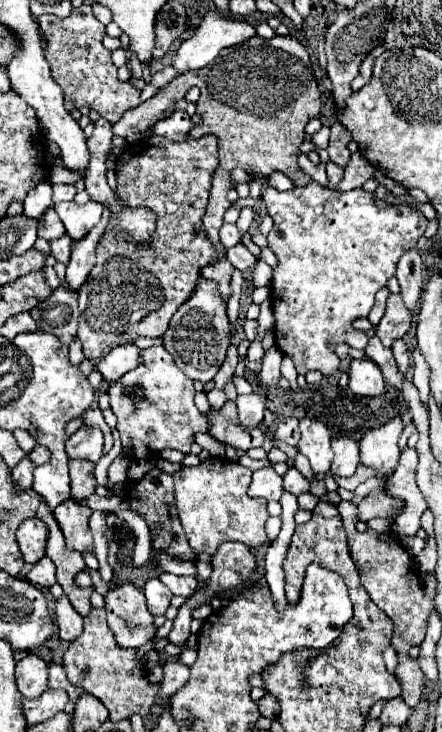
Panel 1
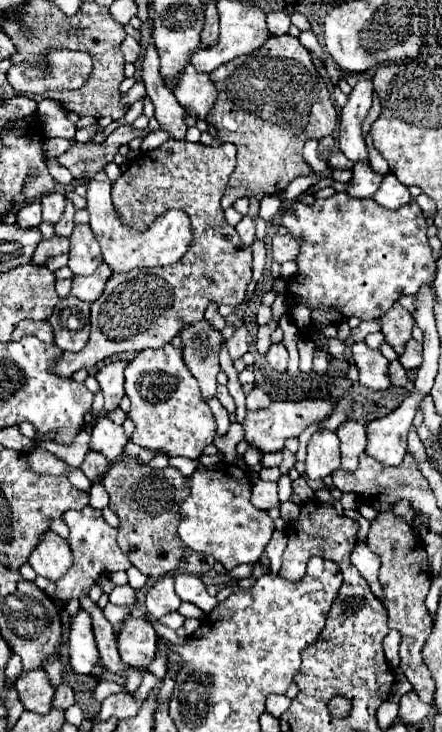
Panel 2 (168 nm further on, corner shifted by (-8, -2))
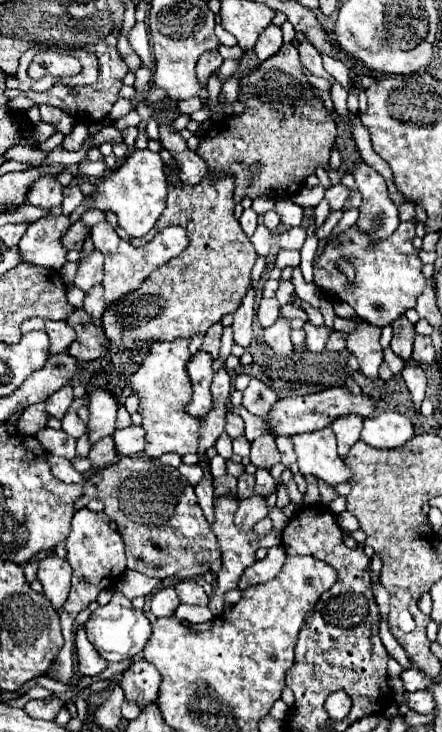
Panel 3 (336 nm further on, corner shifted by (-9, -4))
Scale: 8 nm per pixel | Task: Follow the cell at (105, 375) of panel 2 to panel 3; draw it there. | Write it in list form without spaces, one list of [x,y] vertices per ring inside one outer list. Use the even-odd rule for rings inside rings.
[[[96,388],[90,394],[90,420],[86,424],[86,432],[90,434],[92,444],[116,430],[118,406],[118,398],[108,388]]]

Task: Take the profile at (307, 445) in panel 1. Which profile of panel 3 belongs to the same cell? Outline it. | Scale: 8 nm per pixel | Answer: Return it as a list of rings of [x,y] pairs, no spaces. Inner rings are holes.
[[[332,428],[292,436],[298,454],[298,468],[302,474],[312,474],[326,484],[348,482],[350,470],[336,450],[336,436]]]

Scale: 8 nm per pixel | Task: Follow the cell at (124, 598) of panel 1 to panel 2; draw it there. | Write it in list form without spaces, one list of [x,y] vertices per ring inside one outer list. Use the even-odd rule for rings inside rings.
[[[127,618],[123,622],[123,630],[117,636],[117,646],[119,646],[121,660],[129,668],[147,672],[151,660],[155,660],[157,634],[147,620]]]

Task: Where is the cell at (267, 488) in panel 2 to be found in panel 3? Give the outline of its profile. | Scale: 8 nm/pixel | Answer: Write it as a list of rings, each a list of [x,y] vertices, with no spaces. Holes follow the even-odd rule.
[[[254,494],[240,502],[240,510],[236,512],[236,524],[244,528],[252,528],[258,520],[268,516],[268,504],[266,498],[260,494]]]

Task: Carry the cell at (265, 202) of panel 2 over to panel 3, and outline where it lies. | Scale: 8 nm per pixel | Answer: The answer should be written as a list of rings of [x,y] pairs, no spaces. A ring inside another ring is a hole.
[[[260,224],[258,228],[256,228],[256,232],[254,232],[254,236],[250,238],[250,242],[254,244],[254,248],[258,250],[258,254],[260,256],[266,256],[266,254],[270,254],[270,240],[272,240],[272,232],[264,226],[264,224]]]

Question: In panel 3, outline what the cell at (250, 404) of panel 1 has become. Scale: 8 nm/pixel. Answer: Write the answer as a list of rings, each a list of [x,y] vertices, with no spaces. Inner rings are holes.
[[[250,380],[248,388],[244,390],[244,400],[242,406],[256,416],[264,416],[268,414],[268,406],[272,406],[272,402],[276,402],[278,396],[274,390],[270,390],[268,386],[264,386],[260,380]]]

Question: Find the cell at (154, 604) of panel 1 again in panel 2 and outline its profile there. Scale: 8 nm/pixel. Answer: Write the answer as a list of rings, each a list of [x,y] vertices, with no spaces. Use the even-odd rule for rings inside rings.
[[[171,576],[159,578],[157,582],[151,584],[151,588],[147,592],[145,606],[147,606],[149,614],[153,614],[157,620],[161,616],[165,616],[167,612],[177,610],[179,604],[181,604],[181,600],[179,600],[179,596],[173,590],[173,578]]]

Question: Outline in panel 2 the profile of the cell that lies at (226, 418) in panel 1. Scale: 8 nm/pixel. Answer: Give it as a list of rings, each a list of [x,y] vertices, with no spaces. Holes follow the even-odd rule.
[[[317,398],[317,400],[301,400],[301,402],[273,402],[271,408],[259,410],[259,412],[249,412],[245,422],[243,422],[243,432],[245,440],[251,442],[253,446],[265,450],[265,452],[277,452],[283,448],[283,442],[287,438],[299,436],[307,426],[319,424],[325,418],[331,416],[335,408],[333,400],[327,398]]]

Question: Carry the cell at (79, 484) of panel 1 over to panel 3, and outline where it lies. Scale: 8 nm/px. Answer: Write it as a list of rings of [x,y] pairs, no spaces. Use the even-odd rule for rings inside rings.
[[[106,436],[106,438],[102,438],[100,442],[96,442],[96,444],[90,448],[88,458],[90,458],[94,470],[102,470],[102,468],[110,466],[112,462],[116,462],[118,454],[116,454],[116,450],[114,450],[114,446],[112,446],[112,438]]]

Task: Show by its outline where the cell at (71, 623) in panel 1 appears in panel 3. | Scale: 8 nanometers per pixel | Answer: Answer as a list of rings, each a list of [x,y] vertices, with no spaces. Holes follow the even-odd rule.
[[[80,626],[76,632],[76,654],[78,654],[78,670],[84,676],[100,676],[102,670],[108,666],[108,662],[104,662],[104,658],[100,658],[100,654],[96,654],[94,646],[88,642],[84,626]]]

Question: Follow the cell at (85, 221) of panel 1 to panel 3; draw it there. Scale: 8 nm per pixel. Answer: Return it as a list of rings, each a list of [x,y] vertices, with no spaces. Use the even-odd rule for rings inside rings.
[[[92,250],[86,258],[78,260],[78,272],[76,272],[74,284],[84,292],[90,290],[92,284],[102,282],[102,276],[104,276],[102,268],[104,268],[104,254],[100,250]]]

